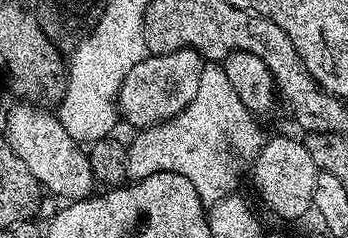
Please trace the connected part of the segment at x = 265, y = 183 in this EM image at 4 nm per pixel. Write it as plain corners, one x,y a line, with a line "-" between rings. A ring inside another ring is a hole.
279,135
276,139
268,138
259,156
253,160
255,167
255,187
268,209
283,219
299,219
313,207
313,185
317,168
313,157
309,157
306,142

